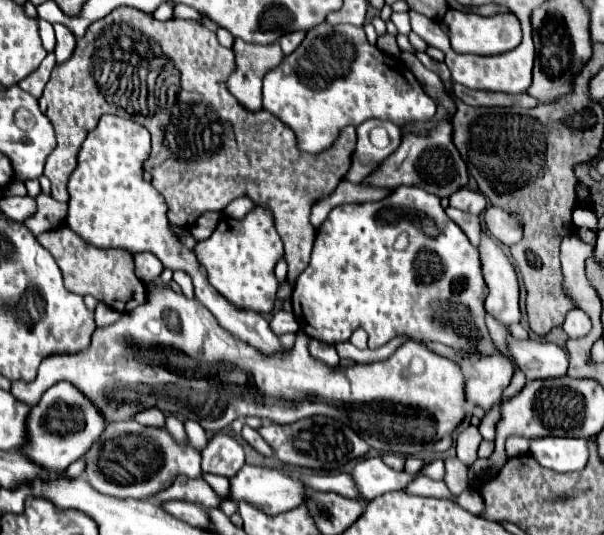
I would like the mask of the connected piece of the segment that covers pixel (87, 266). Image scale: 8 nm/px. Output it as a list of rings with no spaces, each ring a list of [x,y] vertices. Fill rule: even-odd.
[[[68,227],[58,228],[58,230],[45,231],[37,235],[37,241],[55,257],[61,273],[65,287],[77,295],[93,295],[97,301],[109,305],[111,309],[125,311],[127,303],[133,299],[133,293],[143,287],[145,295],[145,285],[143,281],[133,273],[133,255],[125,249],[97,249],[93,245],[87,245],[79,235],[75,235]]]

